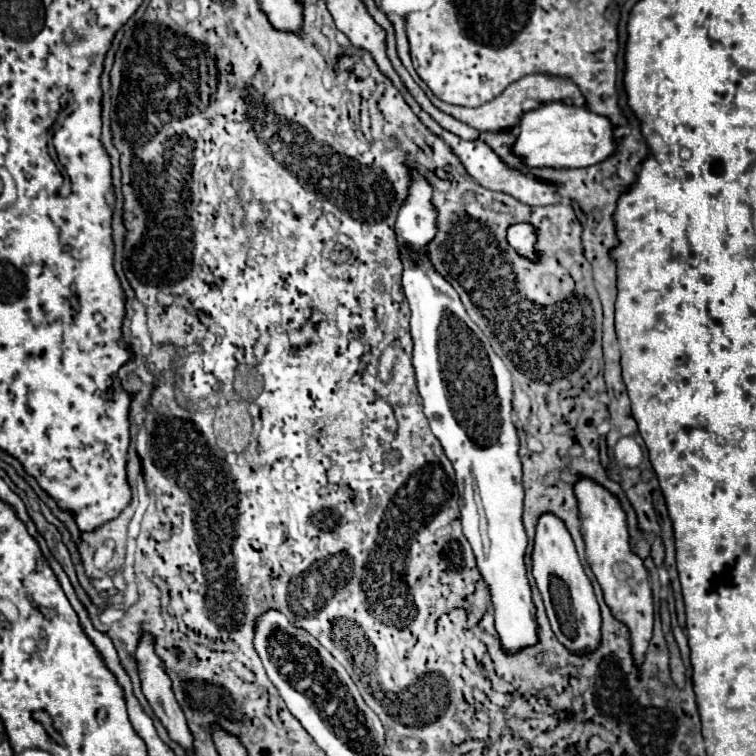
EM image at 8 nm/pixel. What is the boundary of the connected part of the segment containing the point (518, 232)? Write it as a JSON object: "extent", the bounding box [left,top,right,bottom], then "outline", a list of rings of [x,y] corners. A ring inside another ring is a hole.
{"extent":[506,222,540,262],"outline":[[[518,222],[518,224],[508,226],[506,240],[516,250],[518,256],[522,256],[522,258],[526,258],[530,262],[540,260],[538,250],[536,250],[538,230],[534,230],[534,226],[530,226],[530,222]]]}

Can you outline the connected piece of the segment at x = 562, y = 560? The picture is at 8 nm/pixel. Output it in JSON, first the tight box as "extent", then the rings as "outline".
{"extent":[532,512,600,652],"outline":[[[554,512],[540,514],[536,522],[536,536],[532,546],[532,574],[542,594],[546,614],[556,638],[572,652],[596,648],[600,642],[600,608],[592,584],[576,554],[574,540],[566,524]]]}

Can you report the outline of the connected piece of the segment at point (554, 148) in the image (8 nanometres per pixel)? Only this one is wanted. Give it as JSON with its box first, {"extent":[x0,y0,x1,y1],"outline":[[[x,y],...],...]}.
{"extent":[512,102,618,168],"outline":[[[548,102],[538,110],[526,112],[520,120],[520,128],[520,136],[512,150],[528,166],[582,168],[608,160],[618,148],[618,142],[614,138],[614,126],[610,126],[610,120],[594,114],[586,106]]]}

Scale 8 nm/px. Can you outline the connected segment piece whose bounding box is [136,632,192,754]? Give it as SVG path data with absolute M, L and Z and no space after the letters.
M142 632L140 640L138 640L138 648L136 648L136 662L138 662L138 670L140 670L140 680L142 680L142 692L144 696L148 698L154 714L160 718L160 722L164 724L164 728L168 730L170 738L174 742L178 742L182 748L188 750L188 754L192 754L192 734L186 726L186 718L184 718L184 712L180 710L176 698L174 698L174 692L172 692L172 680L170 676L166 674L166 668L164 668L164 662L162 658L156 654L156 638L150 634L150 632Z

